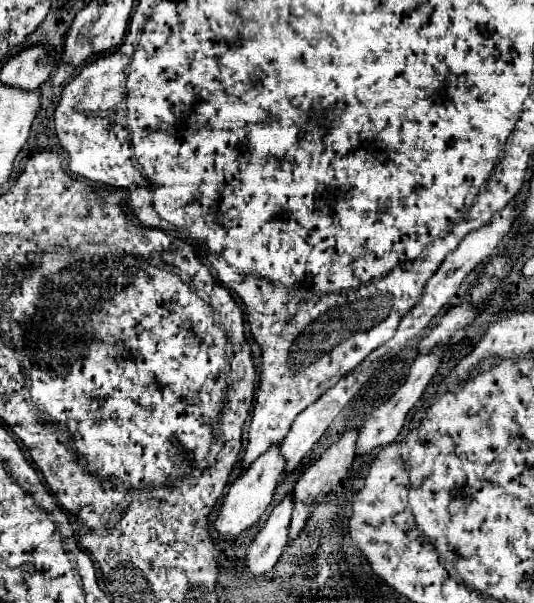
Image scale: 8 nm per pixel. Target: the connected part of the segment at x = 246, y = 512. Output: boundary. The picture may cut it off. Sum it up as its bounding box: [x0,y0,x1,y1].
[216,445,284,537]

